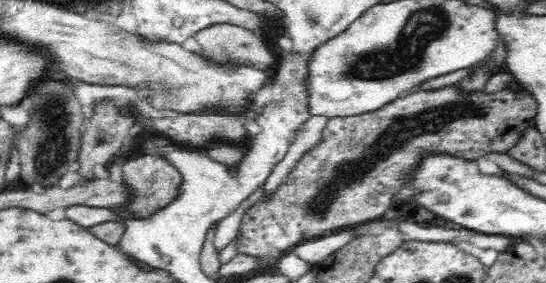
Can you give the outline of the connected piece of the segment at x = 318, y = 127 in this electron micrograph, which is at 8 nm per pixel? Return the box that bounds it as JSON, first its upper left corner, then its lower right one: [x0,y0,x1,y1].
[264,117,328,195]

